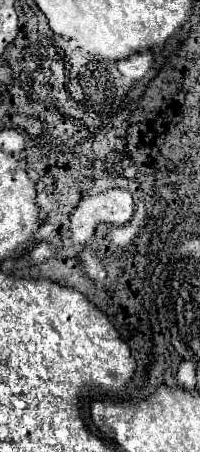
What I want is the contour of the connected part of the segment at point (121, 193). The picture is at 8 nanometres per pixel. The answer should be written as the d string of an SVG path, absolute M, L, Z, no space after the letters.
M110 189L108 193L86 197L70 215L72 239L74 243L84 245L92 239L98 223L124 225L133 213L132 197L124 189Z

